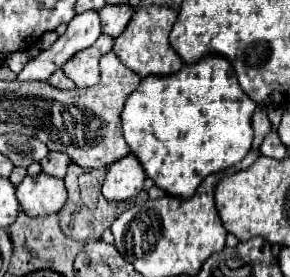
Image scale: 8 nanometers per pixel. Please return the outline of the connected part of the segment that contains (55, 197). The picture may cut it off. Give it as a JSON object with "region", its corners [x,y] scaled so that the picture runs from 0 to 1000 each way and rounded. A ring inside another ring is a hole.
{"region":[[[131,625],[124,639],[103,632],[83,639],[83,653],[55,675],[55,711],[83,769],[172,776],[172,769],[200,769],[221,747],[234,697],[214,646],[159,625]]]}

